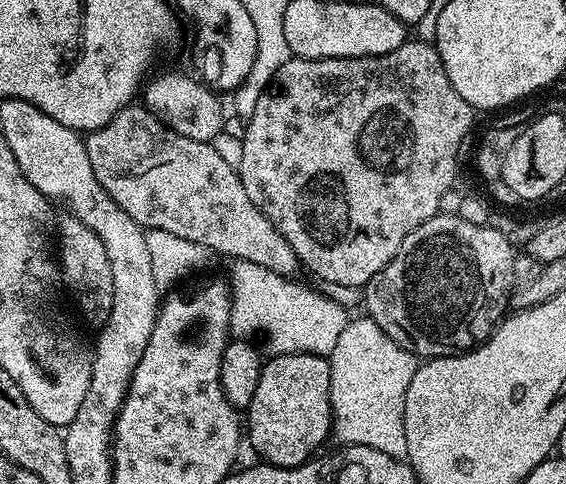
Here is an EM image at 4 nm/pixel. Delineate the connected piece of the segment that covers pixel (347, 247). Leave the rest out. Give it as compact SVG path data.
M411 38L404 45L400 45L400 49L392 49L392 53L373 55L372 57L356 57L355 59L300 59L292 57L288 61L284 61L284 65L280 65L280 69L276 69L276 77L272 77L265 93L260 97L260 102L256 105L256 113L252 113L252 117L245 120L245 131L240 138L242 160L237 160L236 170L242 176L242 184L248 189L248 195L252 197L252 201L262 208L264 214L276 225L276 229L280 229L280 233L286 238L288 245L292 245L292 249L297 253L298 260L305 267L305 270L307 267L308 270L315 271L326 283L335 283L338 287L362 289L372 281L372 277L376 277L376 273L380 273L380 269L384 269L384 265L388 265L388 261L392 261L392 257L396 257L400 245L404 245L404 237L408 237L408 233L412 233L412 229L424 225L424 221L439 214L441 207L438 206L441 205L442 198L449 193L450 186L453 185L454 178L458 175L458 154L461 153L462 146L465 145L466 138L469 137L470 130L474 127L474 115L476 116L475 108L470 107L468 101L464 101L464 97L460 97L460 93L456 93L456 89L452 89L452 81L448 81L448 73L440 61L440 53L430 41L421 43L420 40Z

